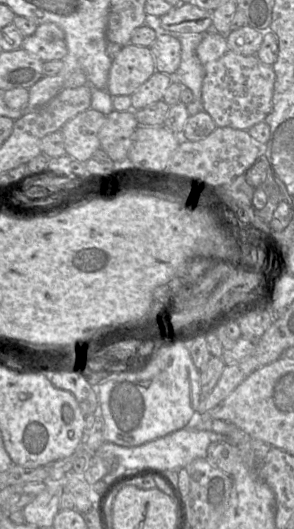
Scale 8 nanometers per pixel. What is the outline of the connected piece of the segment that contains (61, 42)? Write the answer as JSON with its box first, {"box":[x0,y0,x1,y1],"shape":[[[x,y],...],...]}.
{"box":[21,23,68,62],"shape":[[[55,23],[38,25],[34,34],[24,38],[21,48],[44,62],[62,60],[68,52],[65,33]]]}

